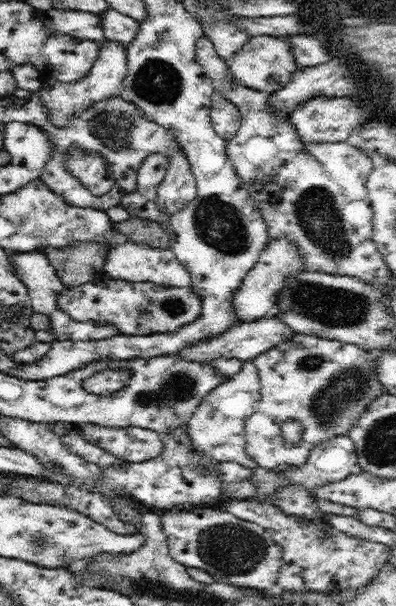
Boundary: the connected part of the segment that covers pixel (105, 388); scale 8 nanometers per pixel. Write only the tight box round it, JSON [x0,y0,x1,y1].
[82,368,133,396]

